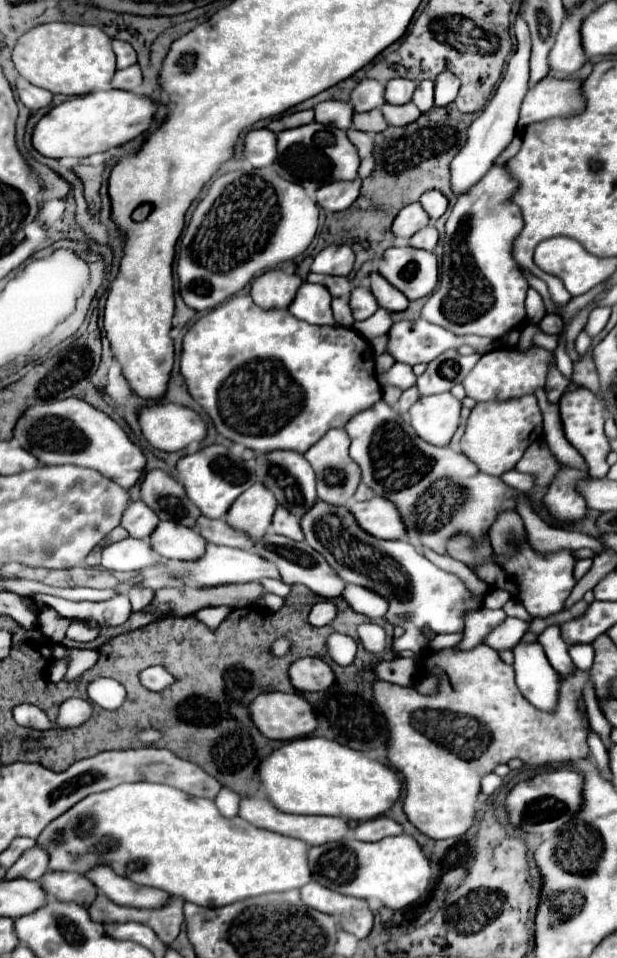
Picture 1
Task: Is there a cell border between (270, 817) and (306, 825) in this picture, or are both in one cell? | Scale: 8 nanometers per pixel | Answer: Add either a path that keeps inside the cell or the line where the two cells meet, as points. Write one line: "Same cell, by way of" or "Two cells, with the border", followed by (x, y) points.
Same cell, by way of (288, 824)

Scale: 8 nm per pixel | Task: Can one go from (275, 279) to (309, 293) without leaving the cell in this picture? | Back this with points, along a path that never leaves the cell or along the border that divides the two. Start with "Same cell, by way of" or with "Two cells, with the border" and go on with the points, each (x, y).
Two cells, with the border (287, 308), (290, 305), (290, 302), (292, 302), (292, 300), (294, 299), (294, 296), (296, 295), (298, 288), (303, 284), (303, 282)

